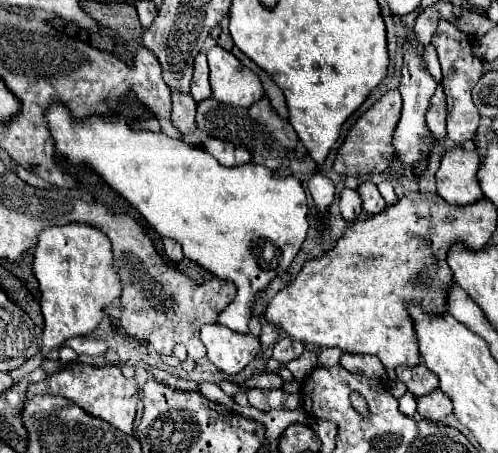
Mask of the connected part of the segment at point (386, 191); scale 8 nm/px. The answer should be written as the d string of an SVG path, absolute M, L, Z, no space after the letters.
M382 180L382 182L378 184L378 190L380 190L380 194L382 194L382 198L386 200L388 206L392 206L392 204L396 202L396 194L394 194L394 188L392 188L390 180Z

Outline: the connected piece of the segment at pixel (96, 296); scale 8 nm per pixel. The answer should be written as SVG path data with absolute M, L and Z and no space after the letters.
M64 224L46 228L38 234L34 250L34 274L42 292L44 334L42 352L62 348L62 342L74 336L90 334L102 320L104 308L122 292L122 282L114 270L112 242L102 230L90 224Z

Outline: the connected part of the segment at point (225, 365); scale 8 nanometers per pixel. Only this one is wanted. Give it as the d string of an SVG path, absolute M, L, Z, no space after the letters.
M204 324L200 338L208 350L208 360L226 374L242 372L260 350L256 336L240 334L220 324Z

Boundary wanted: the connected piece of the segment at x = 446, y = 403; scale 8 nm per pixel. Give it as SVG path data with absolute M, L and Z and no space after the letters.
M438 388L426 396L418 398L418 414L426 420L438 420L444 422L448 414L452 414L452 402L450 398Z

